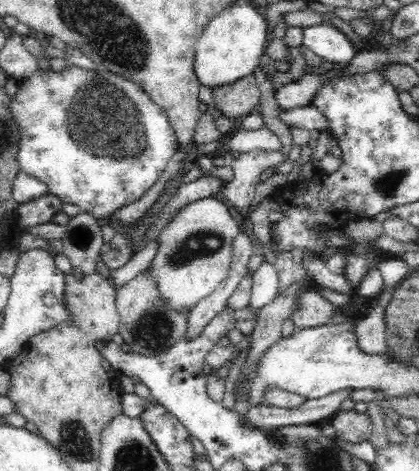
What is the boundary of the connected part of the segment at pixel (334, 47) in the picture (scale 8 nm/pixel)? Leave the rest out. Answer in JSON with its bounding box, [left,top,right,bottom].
[302,24,354,64]

